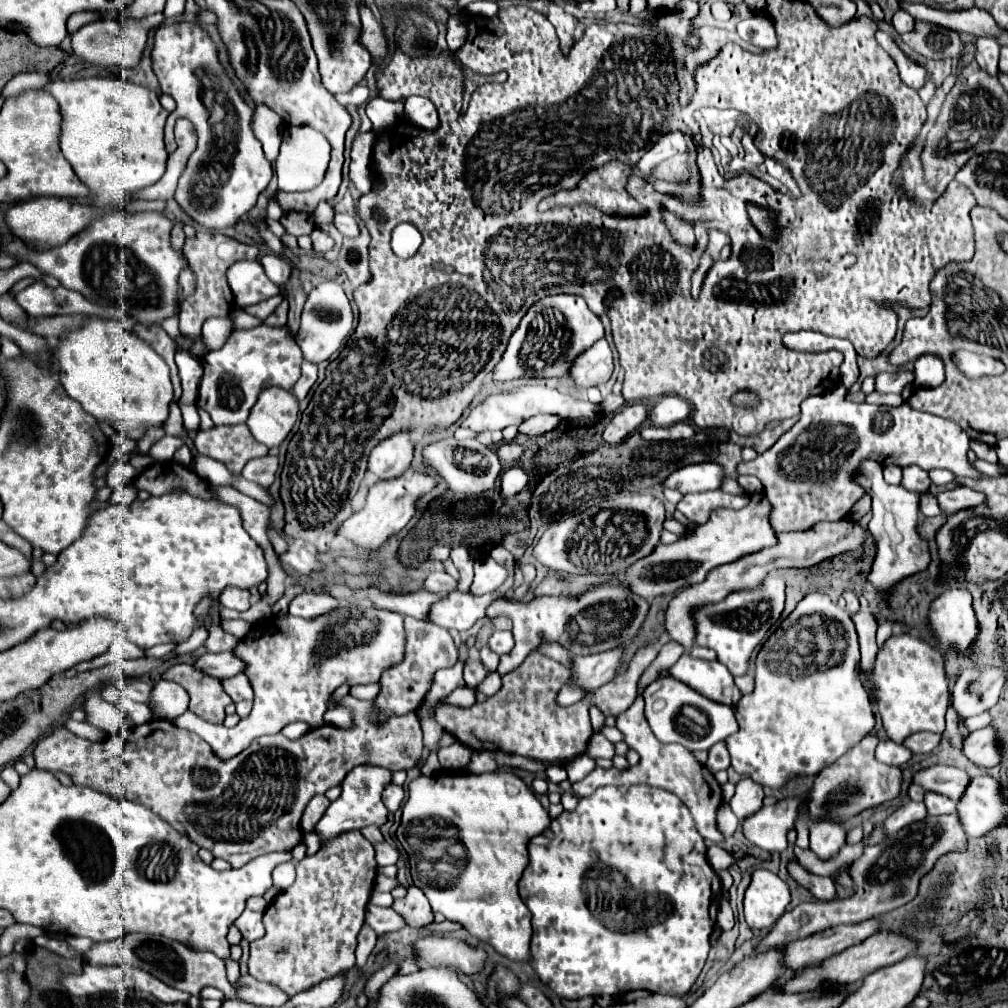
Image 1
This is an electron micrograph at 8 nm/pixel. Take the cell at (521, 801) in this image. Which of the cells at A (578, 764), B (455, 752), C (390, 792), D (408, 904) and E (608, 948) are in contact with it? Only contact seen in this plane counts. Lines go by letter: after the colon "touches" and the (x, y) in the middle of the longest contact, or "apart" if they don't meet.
A: apart
B: touches (452, 769)
C: touches (404, 797)
D: touches (425, 897)
E: touches (519, 893)

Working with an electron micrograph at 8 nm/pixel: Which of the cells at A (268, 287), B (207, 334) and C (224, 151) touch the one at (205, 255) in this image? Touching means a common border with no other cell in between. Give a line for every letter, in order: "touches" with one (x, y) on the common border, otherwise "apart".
A: touches (227, 279)
B: touches (211, 317)
C: touches (213, 229)

